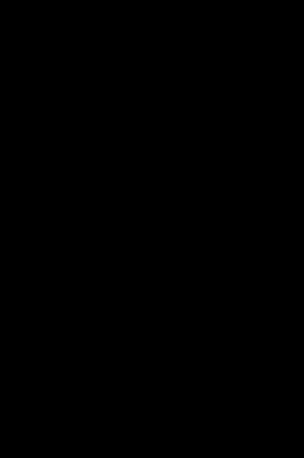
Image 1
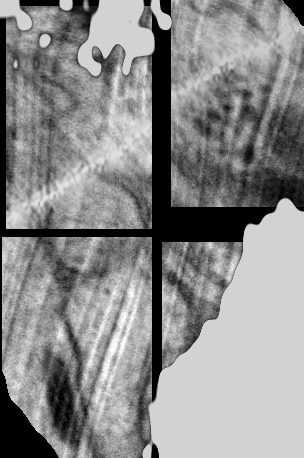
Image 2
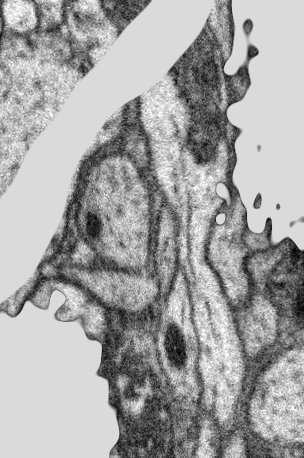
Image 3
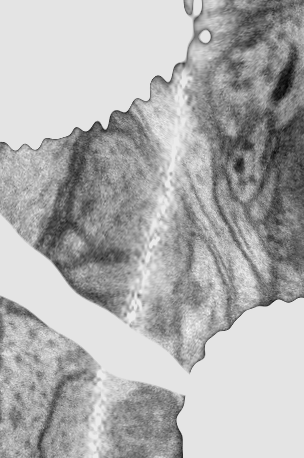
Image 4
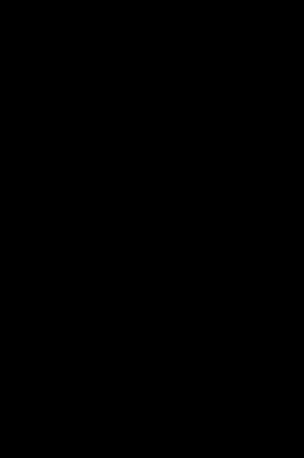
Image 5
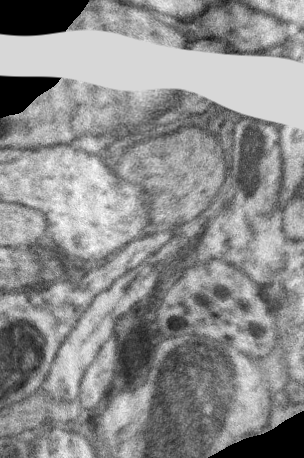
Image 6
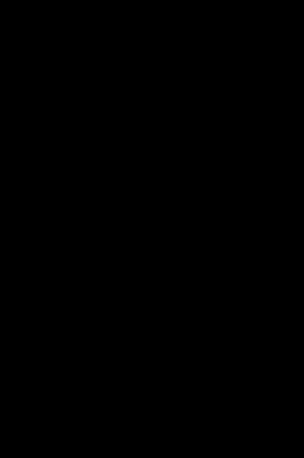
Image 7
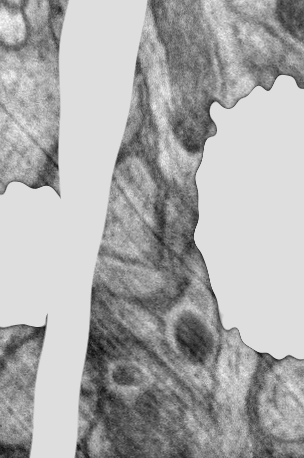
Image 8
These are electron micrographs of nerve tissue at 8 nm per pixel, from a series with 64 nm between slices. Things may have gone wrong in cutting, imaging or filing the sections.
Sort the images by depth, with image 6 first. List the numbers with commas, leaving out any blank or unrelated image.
6, 2, 4, 3, 8

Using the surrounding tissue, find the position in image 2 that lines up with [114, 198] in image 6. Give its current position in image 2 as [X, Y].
[111, 272]

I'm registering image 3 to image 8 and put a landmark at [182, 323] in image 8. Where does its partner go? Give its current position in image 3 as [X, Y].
[167, 329]

